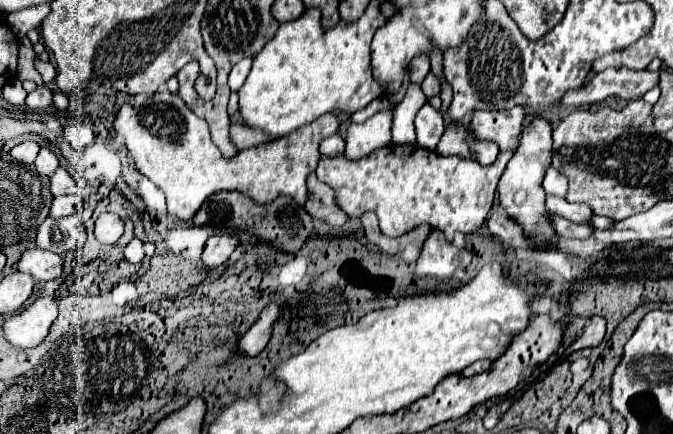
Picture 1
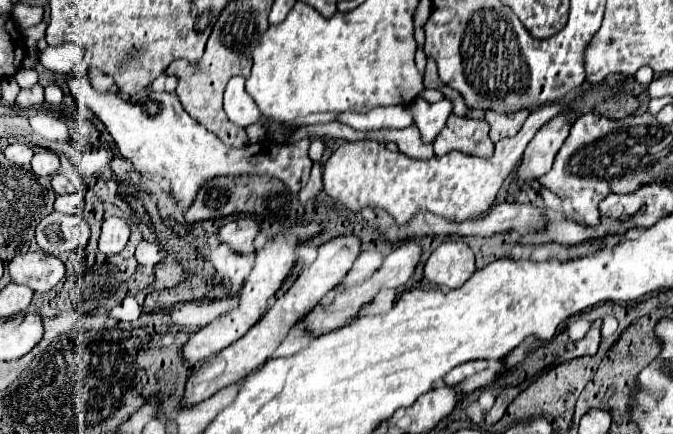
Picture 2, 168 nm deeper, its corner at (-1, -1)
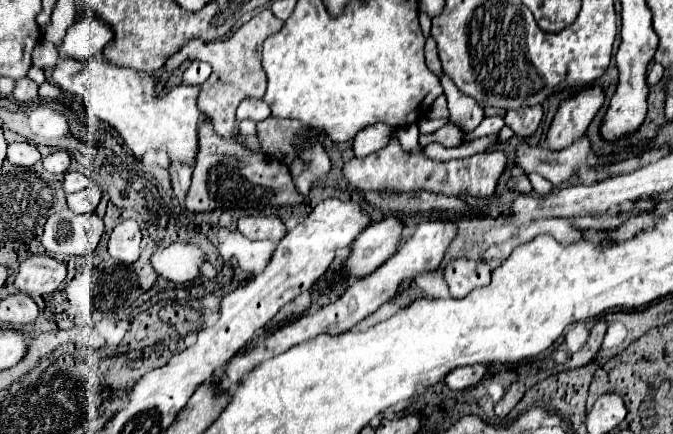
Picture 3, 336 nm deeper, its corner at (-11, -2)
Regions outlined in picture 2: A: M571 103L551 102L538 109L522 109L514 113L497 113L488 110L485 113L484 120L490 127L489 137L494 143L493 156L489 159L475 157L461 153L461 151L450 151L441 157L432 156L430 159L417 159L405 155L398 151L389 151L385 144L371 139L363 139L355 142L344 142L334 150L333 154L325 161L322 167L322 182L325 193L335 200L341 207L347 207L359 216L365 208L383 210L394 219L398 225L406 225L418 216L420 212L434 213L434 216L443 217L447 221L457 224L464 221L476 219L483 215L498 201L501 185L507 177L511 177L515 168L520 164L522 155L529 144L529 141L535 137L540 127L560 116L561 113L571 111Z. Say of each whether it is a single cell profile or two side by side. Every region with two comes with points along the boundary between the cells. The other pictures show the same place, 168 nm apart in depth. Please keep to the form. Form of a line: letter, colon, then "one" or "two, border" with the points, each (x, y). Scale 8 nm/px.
A: two, border (530, 112), (514, 135), (498, 140), (494, 144)

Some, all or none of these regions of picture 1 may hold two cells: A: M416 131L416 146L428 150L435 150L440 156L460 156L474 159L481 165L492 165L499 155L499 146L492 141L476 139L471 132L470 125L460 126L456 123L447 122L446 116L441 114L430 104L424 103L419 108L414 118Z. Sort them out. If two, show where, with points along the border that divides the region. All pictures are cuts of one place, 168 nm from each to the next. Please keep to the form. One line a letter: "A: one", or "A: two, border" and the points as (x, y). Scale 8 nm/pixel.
A: two, border (446, 121), (444, 131), (435, 149)

